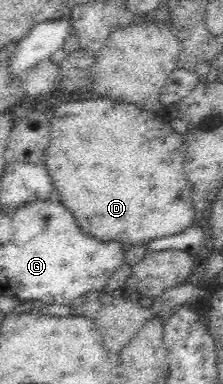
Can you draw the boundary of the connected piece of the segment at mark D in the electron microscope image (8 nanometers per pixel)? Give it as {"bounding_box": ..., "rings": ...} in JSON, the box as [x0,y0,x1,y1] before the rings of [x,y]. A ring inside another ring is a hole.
{"bounding_box":[42,98,196,245],"rings":[[[100,98],[62,103],[54,110],[50,118],[50,142],[42,163],[60,202],[76,216],[82,232],[92,234],[96,240],[141,245],[154,238],[180,234],[196,220],[192,184],[188,184],[184,175],[185,148],[186,141],[170,127],[170,122],[134,104]]]}

